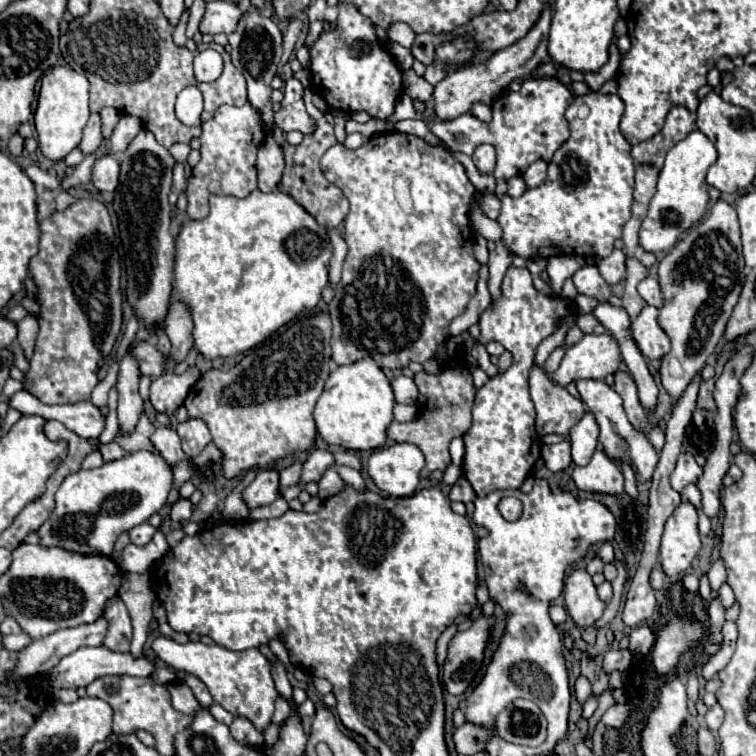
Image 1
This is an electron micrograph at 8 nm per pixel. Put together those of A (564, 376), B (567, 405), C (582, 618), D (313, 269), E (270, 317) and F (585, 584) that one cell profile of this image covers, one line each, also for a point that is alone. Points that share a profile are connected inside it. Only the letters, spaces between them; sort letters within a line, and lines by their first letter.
A
B
C F
D E

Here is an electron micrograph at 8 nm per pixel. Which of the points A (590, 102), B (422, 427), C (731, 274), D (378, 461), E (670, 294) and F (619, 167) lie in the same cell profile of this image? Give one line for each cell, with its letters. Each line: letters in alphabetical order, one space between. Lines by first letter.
A F
B
C E
D

